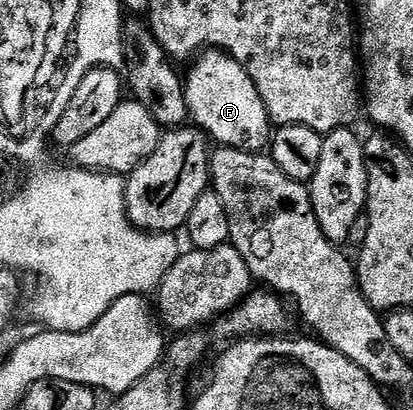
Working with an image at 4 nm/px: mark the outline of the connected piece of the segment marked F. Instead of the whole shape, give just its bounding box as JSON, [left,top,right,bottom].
[184,49,270,152]

